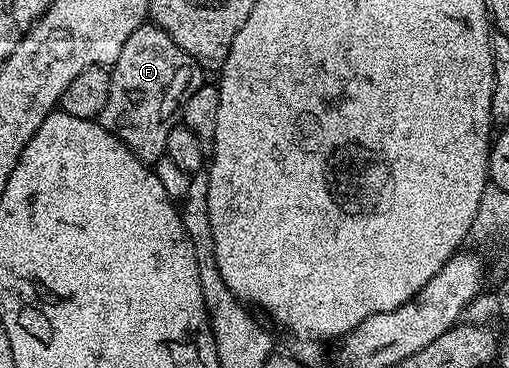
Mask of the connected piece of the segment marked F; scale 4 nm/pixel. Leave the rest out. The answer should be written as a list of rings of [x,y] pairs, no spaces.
[[[146,22],[127,38],[123,54],[111,65],[109,77],[111,94],[101,111],[100,124],[115,133],[143,163],[155,165],[165,156],[167,134],[179,123],[181,105],[206,83],[206,73],[158,24]]]

